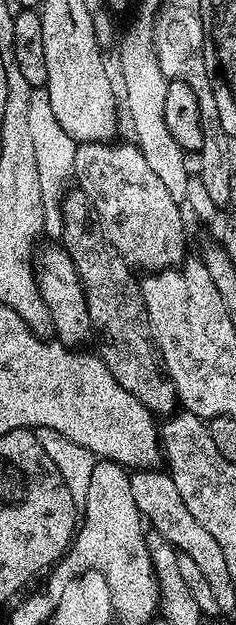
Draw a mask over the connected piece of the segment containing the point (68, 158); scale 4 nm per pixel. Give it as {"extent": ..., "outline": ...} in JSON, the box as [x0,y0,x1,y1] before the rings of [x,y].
{"extent":[28,87,78,241],"outline":[[[33,87],[30,93],[28,132],[34,144],[34,158],[38,164],[38,190],[42,192],[42,209],[44,210],[44,235],[56,241],[63,236],[62,201],[70,190],[74,179],[74,153],[78,146],[76,140],[58,125],[50,97],[44,87]]]}

